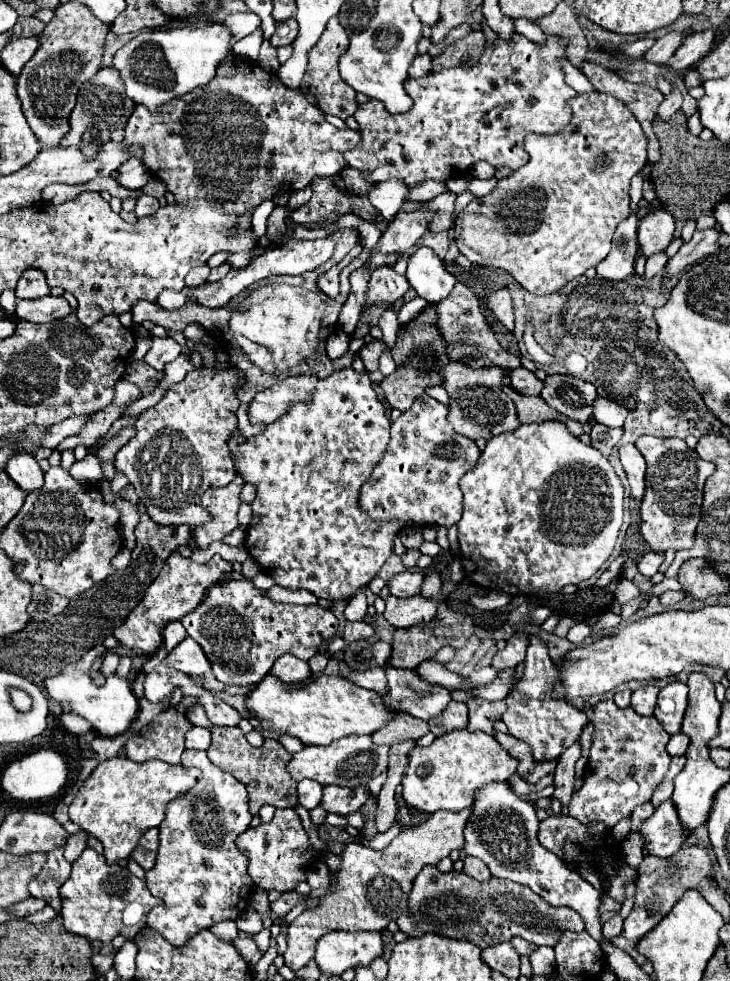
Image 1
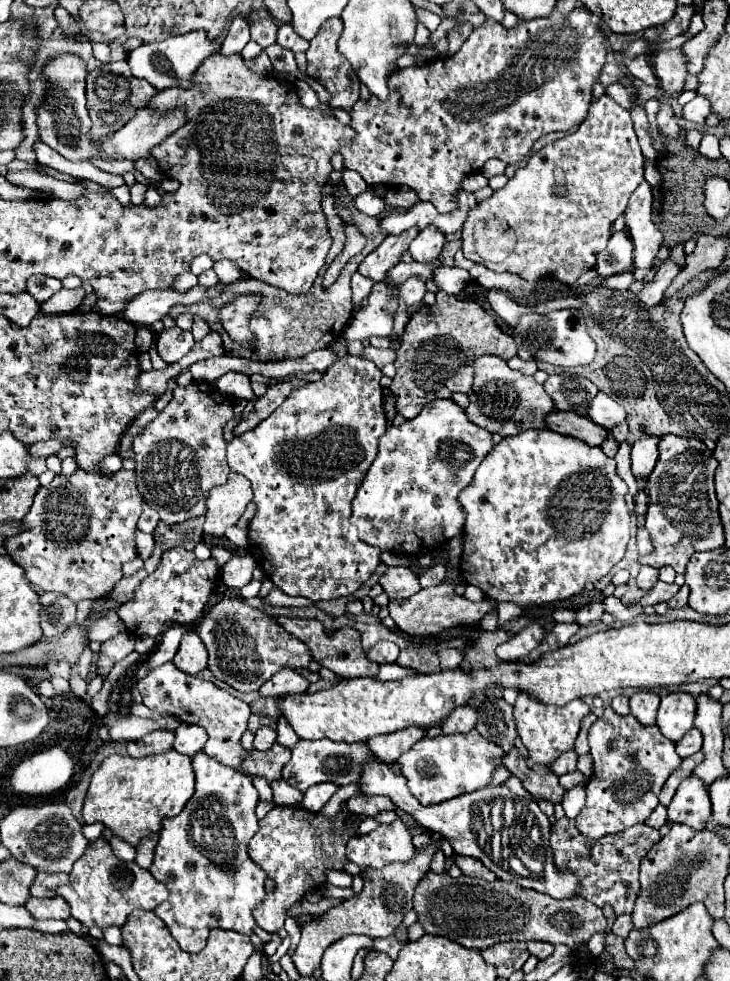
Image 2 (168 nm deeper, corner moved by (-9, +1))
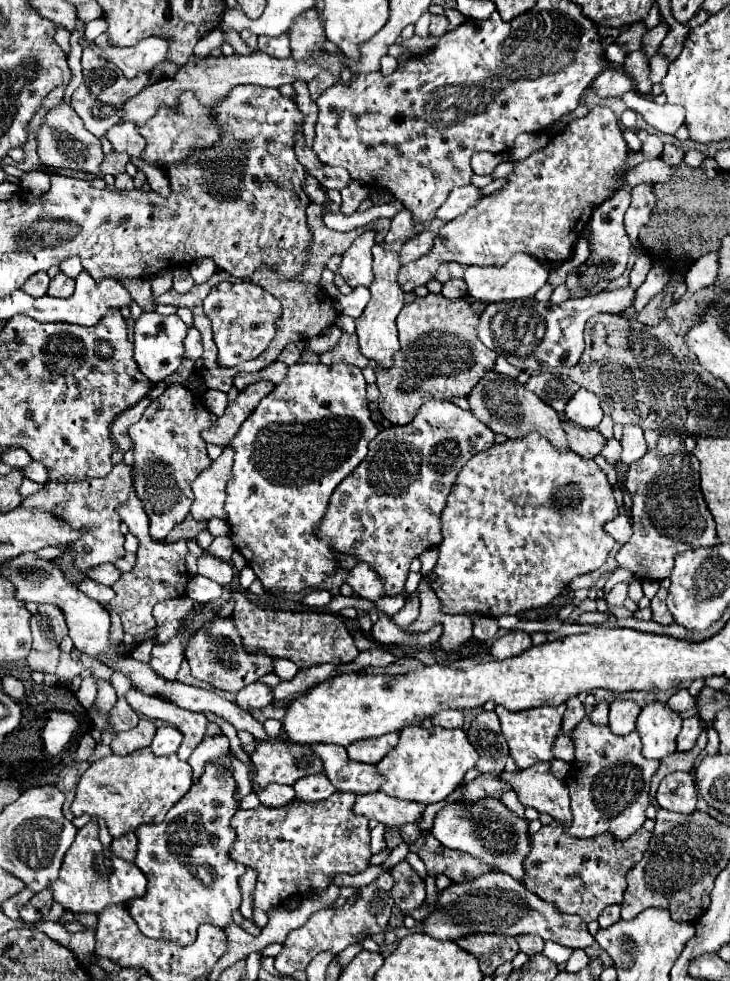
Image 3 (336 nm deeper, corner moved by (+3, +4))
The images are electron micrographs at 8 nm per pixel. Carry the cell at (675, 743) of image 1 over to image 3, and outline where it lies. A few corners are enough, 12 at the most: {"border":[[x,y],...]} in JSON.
{"border":[[699,716],[685,718],[677,750],[691,750],[701,734]]}

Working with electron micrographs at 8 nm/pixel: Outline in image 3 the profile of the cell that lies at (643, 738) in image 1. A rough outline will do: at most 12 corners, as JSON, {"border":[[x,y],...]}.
{"border":[[573,730],[575,838],[627,840],[659,762],[637,732]]}

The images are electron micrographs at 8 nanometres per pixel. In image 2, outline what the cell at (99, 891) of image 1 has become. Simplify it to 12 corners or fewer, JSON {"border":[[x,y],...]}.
{"border":[[89,843],[57,895],[87,929],[123,927],[167,885]]}

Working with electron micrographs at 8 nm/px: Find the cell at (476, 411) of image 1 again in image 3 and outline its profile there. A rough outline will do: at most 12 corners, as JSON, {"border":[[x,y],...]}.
{"border":[[485,374],[467,400],[495,434],[567,448],[559,414],[523,384]]}

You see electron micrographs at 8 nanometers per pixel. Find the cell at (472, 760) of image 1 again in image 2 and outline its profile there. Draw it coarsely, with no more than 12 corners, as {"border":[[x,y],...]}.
{"border":[[473,729],[423,737],[399,757],[433,805],[489,785],[501,745]]}

